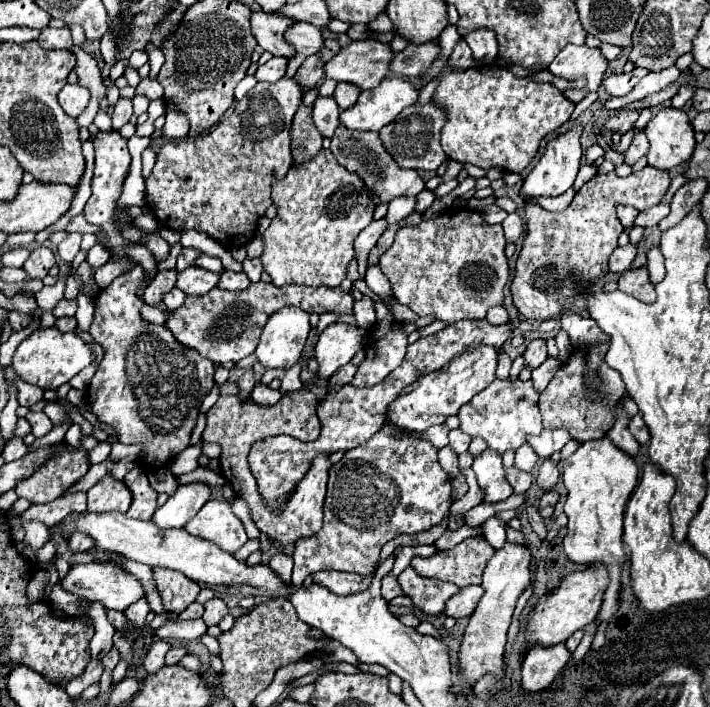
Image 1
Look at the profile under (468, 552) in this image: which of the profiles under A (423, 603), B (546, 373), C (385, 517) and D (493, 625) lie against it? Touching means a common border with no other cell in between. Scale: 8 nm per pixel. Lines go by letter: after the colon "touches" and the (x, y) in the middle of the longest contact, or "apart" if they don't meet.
A: touches (433, 577)
B: apart
C: apart
D: touches (484, 567)

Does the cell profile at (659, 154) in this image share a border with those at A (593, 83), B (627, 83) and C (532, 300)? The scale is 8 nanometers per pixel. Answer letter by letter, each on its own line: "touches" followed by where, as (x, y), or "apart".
A: apart
B: apart
C: touches (657, 168)

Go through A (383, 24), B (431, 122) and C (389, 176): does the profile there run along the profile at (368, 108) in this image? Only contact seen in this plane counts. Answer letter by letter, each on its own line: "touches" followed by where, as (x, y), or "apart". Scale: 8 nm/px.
A: apart
B: touches (397, 115)
C: touches (358, 130)

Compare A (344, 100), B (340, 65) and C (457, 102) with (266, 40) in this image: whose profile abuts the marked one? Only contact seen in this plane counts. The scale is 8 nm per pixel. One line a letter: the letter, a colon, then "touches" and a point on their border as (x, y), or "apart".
A: apart
B: apart
C: apart

